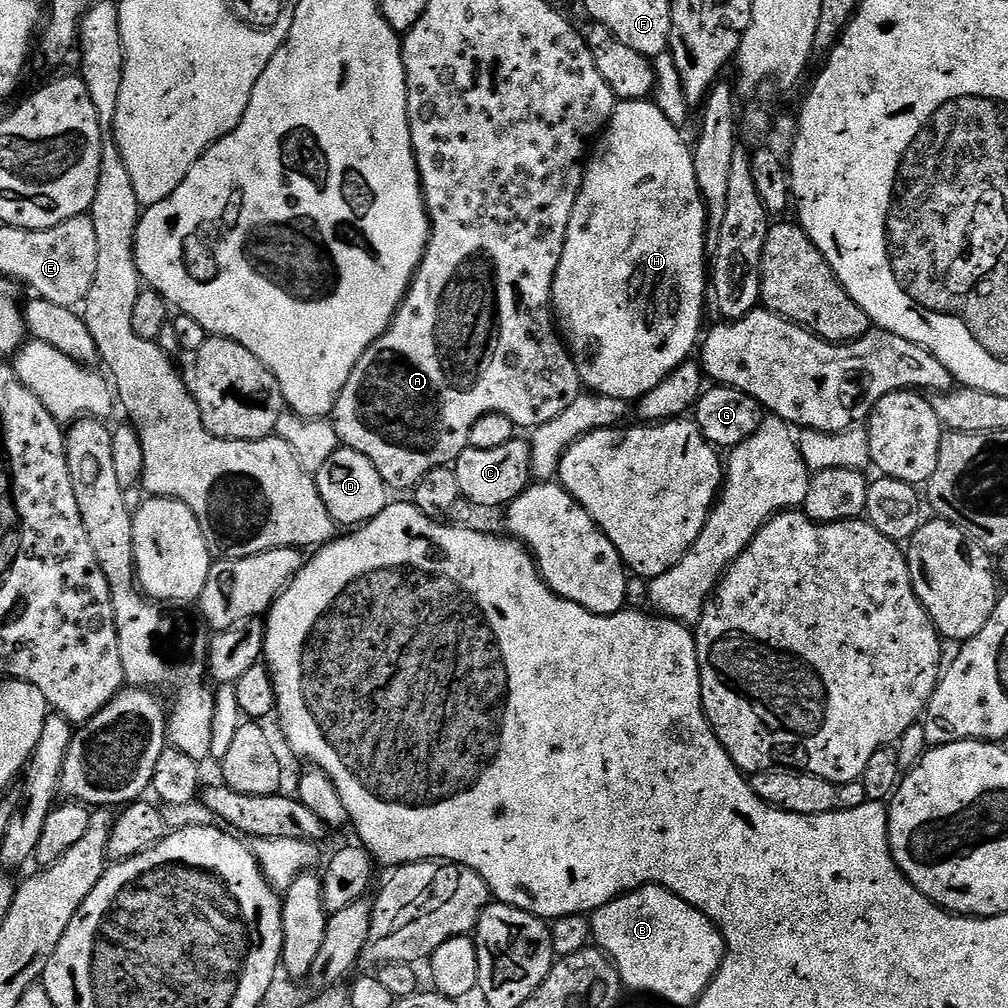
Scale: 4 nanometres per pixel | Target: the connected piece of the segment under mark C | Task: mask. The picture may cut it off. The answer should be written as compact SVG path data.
M514 438L506 442L506 446L497 446L494 450L478 450L468 448L456 459L454 465L456 477L458 478L458 490L465 501L469 500L472 504L477 504L480 508L500 508L512 503L514 498L518 498L530 487L532 474L532 445L527 439Z

